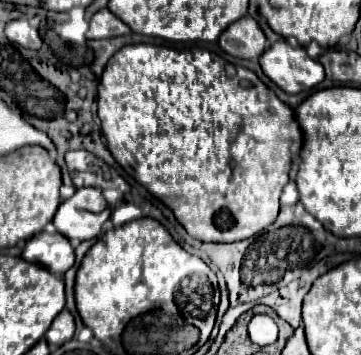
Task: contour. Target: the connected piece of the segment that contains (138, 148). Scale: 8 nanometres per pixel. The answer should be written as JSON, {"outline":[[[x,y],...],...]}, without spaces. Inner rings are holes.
{"outline":[[[139,43],[139,45],[125,45],[123,49],[119,49],[111,59],[109,59],[109,63],[107,63],[107,67],[105,67],[105,71],[103,71],[103,75],[101,75],[101,79],[99,79],[99,85],[97,85],[97,107],[99,107],[99,111],[97,111],[97,115],[99,115],[99,119],[101,119],[101,133],[103,133],[103,137],[105,137],[105,141],[107,141],[107,149],[111,151],[111,155],[115,157],[115,161],[139,183],[139,185],[143,185],[153,197],[157,197],[165,207],[169,207],[171,211],[173,211],[173,215],[175,215],[175,219],[185,227],[185,231],[191,235],[191,237],[195,237],[195,239],[199,239],[199,241],[219,241],[219,243],[231,243],[231,241],[241,241],[241,239],[247,239],[247,237],[253,237],[253,235],[257,235],[259,231],[263,231],[267,225],[271,225],[275,219],[277,219],[277,213],[279,213],[279,197],[281,197],[281,191],[283,191],[283,187],[287,185],[287,181],[289,181],[289,169],[291,169],[291,157],[295,155],[295,153],[299,153],[299,149],[301,149],[301,141],[303,141],[303,135],[301,135],[301,129],[299,129],[299,125],[297,125],[297,121],[295,121],[295,115],[293,115],[293,111],[285,105],[285,103],[281,103],[277,97],[275,97],[275,93],[273,91],[269,91],[261,81],[259,81],[259,77],[253,73],[253,71],[249,71],[249,69],[243,69],[243,67],[237,67],[235,69],[235,73],[231,75],[231,77],[227,77],[227,63],[225,63],[225,59],[221,59],[219,55],[215,55],[215,53],[211,53],[211,51],[207,51],[207,49],[201,49],[201,47],[191,47],[191,49],[185,49],[185,51],[175,51],[175,49],[167,49],[167,47],[157,47],[157,45],[145,45],[145,43]],[[217,213],[229,213],[229,221],[227,223],[221,223],[221,215],[217,217]]]}

